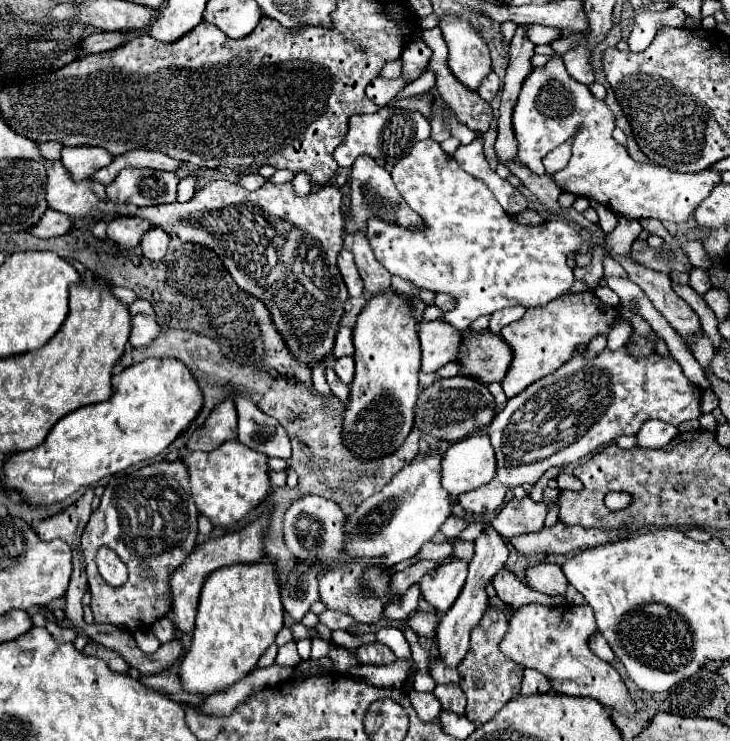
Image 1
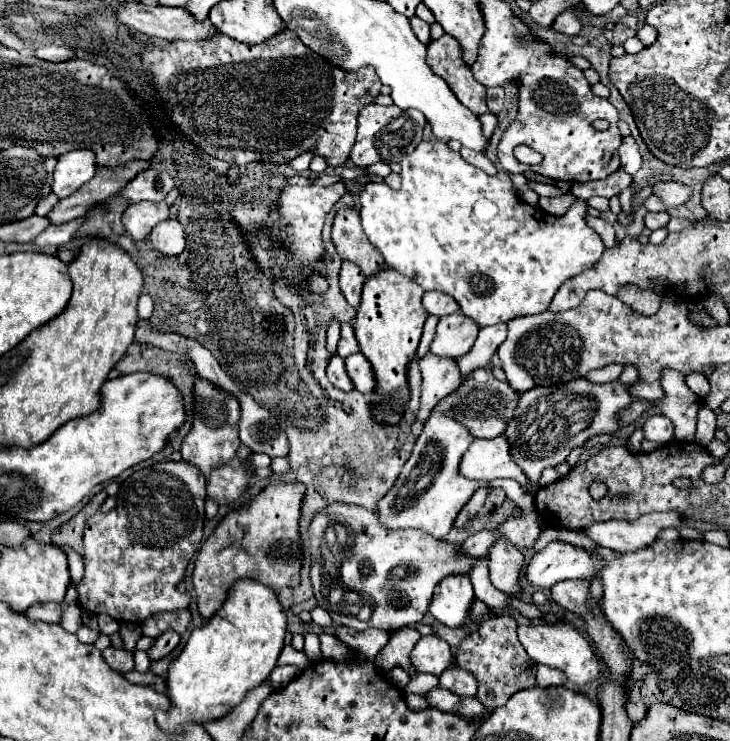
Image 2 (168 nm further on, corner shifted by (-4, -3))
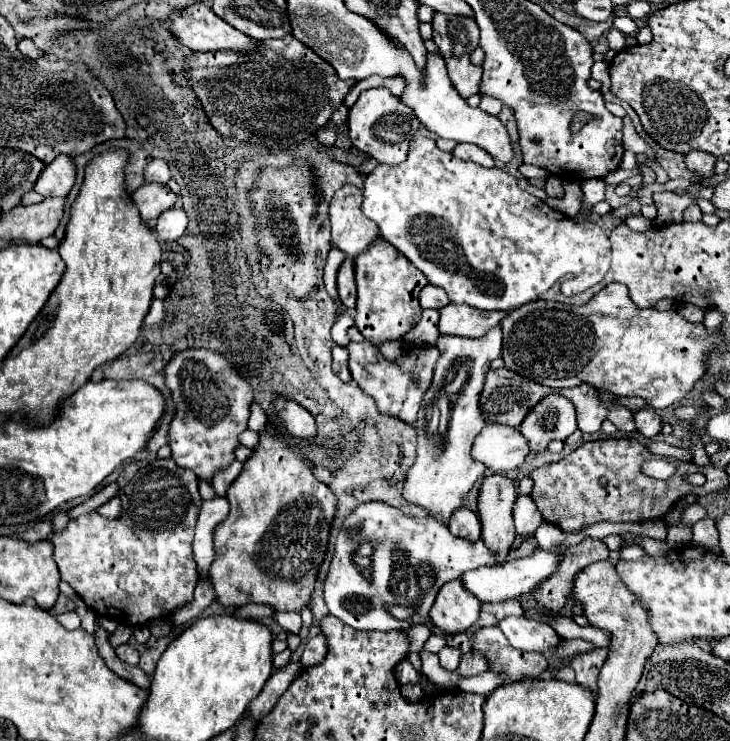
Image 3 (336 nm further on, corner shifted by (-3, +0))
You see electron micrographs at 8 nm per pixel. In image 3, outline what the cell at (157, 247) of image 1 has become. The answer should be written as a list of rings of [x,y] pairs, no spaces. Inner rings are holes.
[[[171,207],[157,217],[155,233],[161,241],[177,241],[187,229],[187,213],[183,209]]]

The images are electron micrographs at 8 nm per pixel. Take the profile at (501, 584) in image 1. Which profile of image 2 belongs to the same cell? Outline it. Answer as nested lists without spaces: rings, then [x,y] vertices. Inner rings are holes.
[[[498,540],[498,544],[492,546],[490,554],[490,580],[492,584],[512,596],[512,598],[520,598],[522,596],[522,586],[520,586],[520,568],[524,564],[524,556],[520,550],[516,550],[510,542],[506,540]]]

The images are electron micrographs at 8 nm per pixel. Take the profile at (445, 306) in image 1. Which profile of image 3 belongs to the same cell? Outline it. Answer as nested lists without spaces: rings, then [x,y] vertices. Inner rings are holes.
[[[425,285],[419,295],[419,303],[423,309],[443,309],[445,305],[449,305],[449,297],[443,289],[435,285]]]

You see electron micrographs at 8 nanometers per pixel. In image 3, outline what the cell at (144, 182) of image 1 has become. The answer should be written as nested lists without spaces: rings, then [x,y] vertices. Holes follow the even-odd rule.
[[[153,159],[147,165],[147,169],[145,169],[145,181],[147,183],[155,181],[155,183],[165,185],[169,179],[171,179],[171,171],[169,171],[169,165],[165,163],[165,159]]]

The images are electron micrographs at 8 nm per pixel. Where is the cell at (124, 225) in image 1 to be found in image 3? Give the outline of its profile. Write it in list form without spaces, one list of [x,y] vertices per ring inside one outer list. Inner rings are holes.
[[[145,183],[133,193],[133,201],[135,201],[143,221],[149,223],[149,221],[157,219],[159,213],[173,207],[177,201],[177,195],[167,185]]]

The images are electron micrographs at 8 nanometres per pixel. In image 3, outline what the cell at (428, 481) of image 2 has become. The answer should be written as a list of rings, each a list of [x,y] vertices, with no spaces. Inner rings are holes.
[[[493,327],[479,339],[463,339],[457,335],[439,335],[437,339],[435,347],[441,355],[435,363],[431,387],[423,395],[415,421],[415,429],[419,433],[417,461],[407,473],[403,497],[411,505],[419,505],[429,511],[441,523],[447,521],[447,517],[461,505],[463,495],[485,473],[485,467],[471,457],[471,447],[473,439],[487,423],[479,411],[479,395],[491,361],[501,357],[501,345],[501,327]]]

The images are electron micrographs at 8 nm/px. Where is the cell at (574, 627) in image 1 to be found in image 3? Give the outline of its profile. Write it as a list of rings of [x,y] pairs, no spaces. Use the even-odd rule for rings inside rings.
[[[507,617],[499,621],[499,629],[505,633],[509,643],[523,651],[547,651],[557,645],[559,637],[551,625],[527,617]]]

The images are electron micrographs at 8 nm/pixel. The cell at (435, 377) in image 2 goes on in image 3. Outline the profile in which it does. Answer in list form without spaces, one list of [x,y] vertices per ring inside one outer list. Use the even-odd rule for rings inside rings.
[[[367,341],[349,343],[347,351],[349,351],[349,371],[353,379],[357,381],[357,385],[361,387],[365,395],[375,399],[379,413],[391,415],[405,423],[415,423],[421,397],[431,385],[435,361],[439,359],[439,351],[435,347],[411,347],[395,361],[389,361],[387,357],[383,357],[383,353]]]

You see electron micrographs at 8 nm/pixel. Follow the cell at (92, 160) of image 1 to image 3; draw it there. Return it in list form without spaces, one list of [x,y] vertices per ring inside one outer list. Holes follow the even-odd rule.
[[[59,155],[53,163],[45,165],[45,171],[35,181],[33,191],[43,197],[67,197],[75,183],[75,165],[71,157]]]

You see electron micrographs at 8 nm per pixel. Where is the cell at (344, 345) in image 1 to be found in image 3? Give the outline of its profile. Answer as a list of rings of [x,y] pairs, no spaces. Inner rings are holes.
[[[343,311],[337,319],[335,319],[335,325],[331,329],[331,335],[333,335],[333,341],[341,347],[349,345],[351,341],[363,341],[363,335],[361,331],[355,327],[355,319],[353,319],[353,313],[349,311]]]

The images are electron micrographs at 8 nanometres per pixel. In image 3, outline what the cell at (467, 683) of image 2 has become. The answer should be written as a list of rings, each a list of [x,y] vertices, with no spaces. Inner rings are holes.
[[[469,651],[469,653],[463,655],[457,673],[463,675],[463,677],[471,677],[471,675],[481,675],[487,669],[489,669],[487,657],[483,657],[479,651]]]

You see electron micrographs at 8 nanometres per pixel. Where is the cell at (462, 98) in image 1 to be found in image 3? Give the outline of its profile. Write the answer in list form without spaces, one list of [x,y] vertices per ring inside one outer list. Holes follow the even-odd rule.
[[[435,13],[431,25],[433,25],[433,41],[437,43],[437,47],[441,51],[441,57],[447,63],[449,77],[451,77],[455,89],[459,91],[459,95],[463,99],[469,99],[471,95],[479,93],[481,67],[475,67],[469,61],[471,51],[475,51],[475,47],[479,45],[479,27],[477,27],[475,19],[473,17],[465,17],[465,15],[443,15],[443,13]]]

